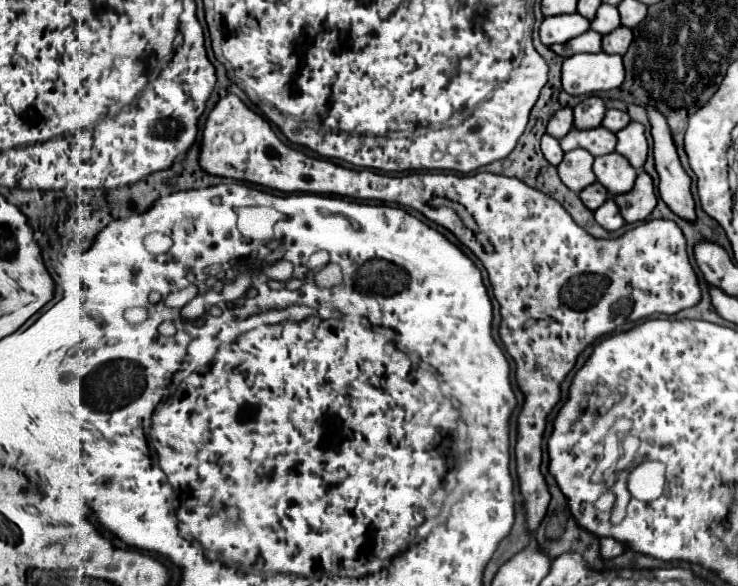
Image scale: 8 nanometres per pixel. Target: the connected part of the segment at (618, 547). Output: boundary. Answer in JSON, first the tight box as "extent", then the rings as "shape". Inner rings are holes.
{"extent":[600,538,628,558],"shape":[[[602,538],[600,540],[600,552],[602,552],[602,556],[604,558],[614,558],[614,556],[618,556],[618,554],[622,554],[628,546],[626,544],[622,544],[622,542],[618,542],[618,540],[614,540],[614,538]]]}

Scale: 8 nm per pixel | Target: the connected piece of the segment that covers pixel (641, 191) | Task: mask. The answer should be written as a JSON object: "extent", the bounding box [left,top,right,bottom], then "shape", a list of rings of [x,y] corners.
{"extent":[614,170,656,222],"shape":[[[640,170],[636,184],[630,192],[620,194],[614,198],[626,222],[642,222],[650,216],[656,206],[656,194],[652,178],[646,170]]]}

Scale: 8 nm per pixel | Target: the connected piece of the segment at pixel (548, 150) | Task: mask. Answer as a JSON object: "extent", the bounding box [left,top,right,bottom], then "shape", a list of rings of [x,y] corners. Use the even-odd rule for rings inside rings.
{"extent":[542,134,564,166],"shape":[[[550,134],[542,136],[542,154],[554,166],[558,166],[562,162],[562,156],[564,156],[564,152],[560,148],[560,142],[554,140],[554,136],[550,136]]]}

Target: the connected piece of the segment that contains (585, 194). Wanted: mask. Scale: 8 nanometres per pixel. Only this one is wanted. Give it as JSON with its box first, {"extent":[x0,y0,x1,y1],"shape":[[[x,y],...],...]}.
{"extent":[580,182,608,210],"shape":[[[594,182],[594,184],[586,186],[586,188],[580,192],[580,198],[582,198],[582,202],[586,204],[586,208],[598,210],[598,208],[604,204],[604,200],[608,198],[608,192],[606,192],[606,188],[602,188],[602,184]]]}

